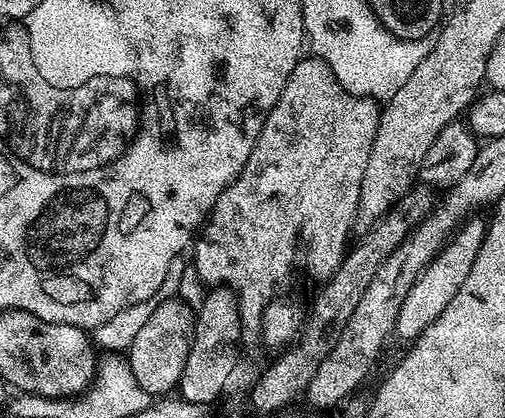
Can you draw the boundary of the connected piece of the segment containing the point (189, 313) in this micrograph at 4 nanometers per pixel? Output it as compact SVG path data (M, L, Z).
M179 298L159 299L158 305L152 314L148 317L141 327L140 332L136 334L134 343L128 349L128 363L130 369L136 374L136 382L140 382L142 389L148 393L151 398L162 398L179 387L182 371L184 370L184 362L188 362L188 354L190 353L190 345L194 338L194 321L196 319L195 309Z

